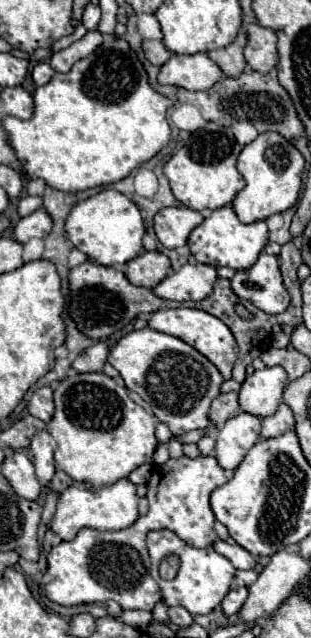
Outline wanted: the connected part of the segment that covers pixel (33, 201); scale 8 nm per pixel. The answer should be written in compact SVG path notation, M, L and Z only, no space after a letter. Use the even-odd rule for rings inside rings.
M25 196L25 198L19 200L17 210L19 210L19 216L29 216L31 212L35 212L35 210L41 208L41 206L43 206L41 196Z

